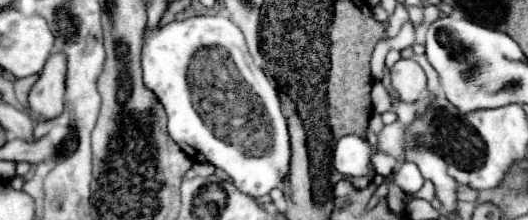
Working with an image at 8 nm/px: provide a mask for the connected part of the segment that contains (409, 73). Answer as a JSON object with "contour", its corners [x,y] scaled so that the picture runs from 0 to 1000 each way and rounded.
{"contour":[[[758,264],[742,309],[742,391],[761,464],[788,464],[807,418],[807,327],[780,264]]]}

